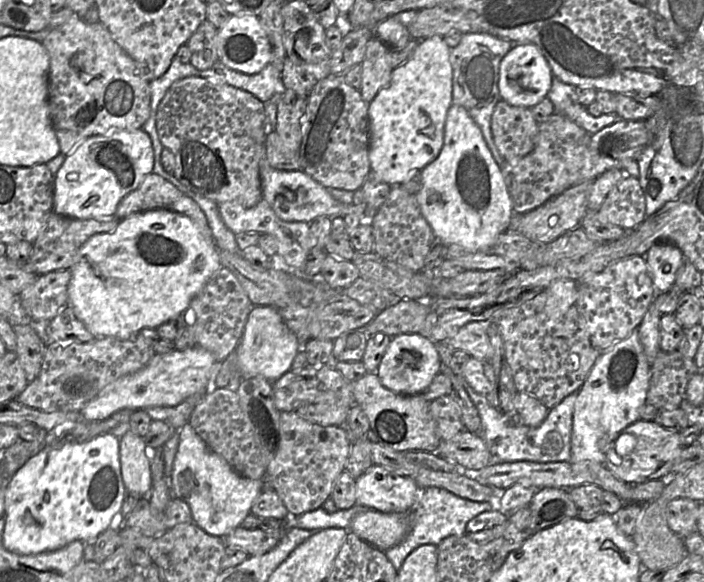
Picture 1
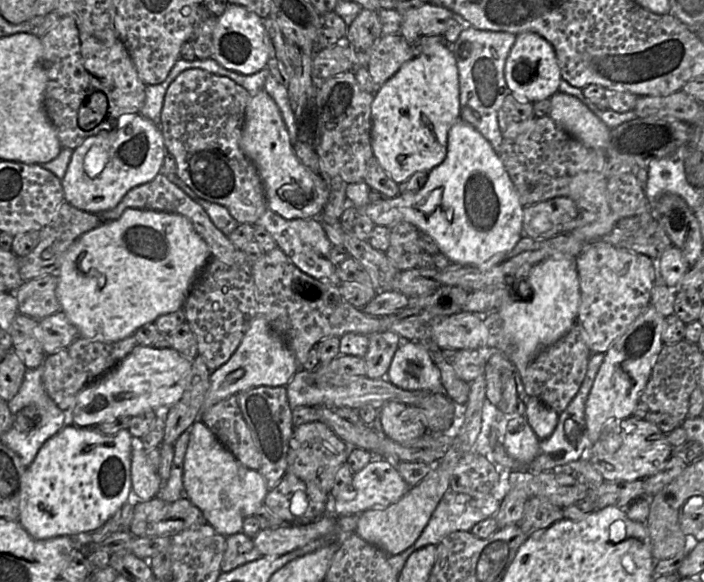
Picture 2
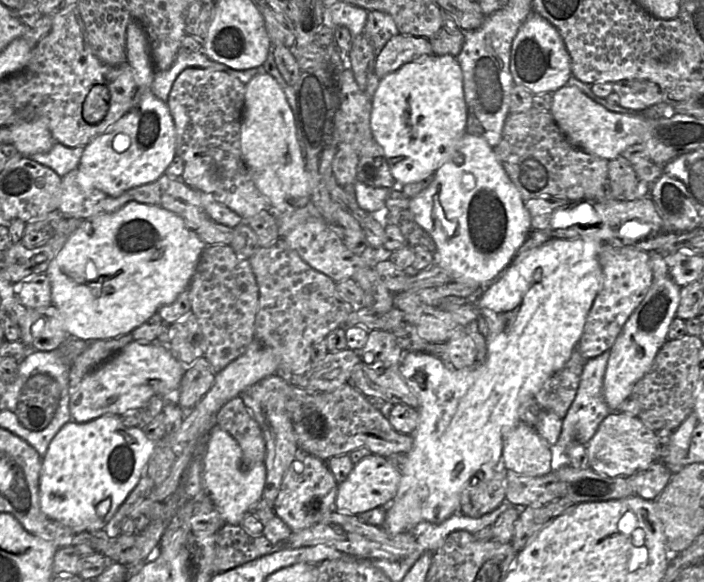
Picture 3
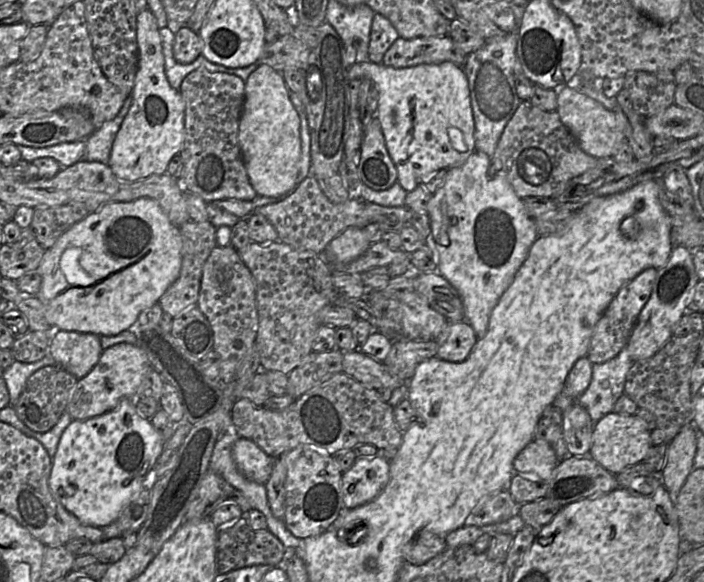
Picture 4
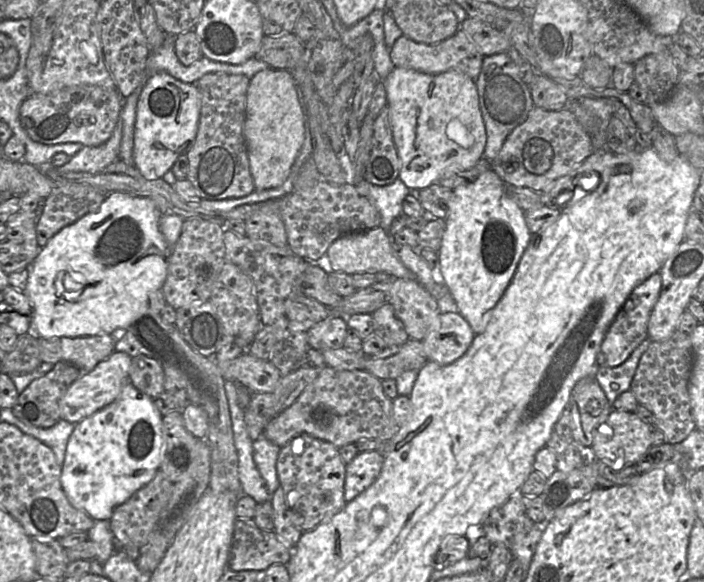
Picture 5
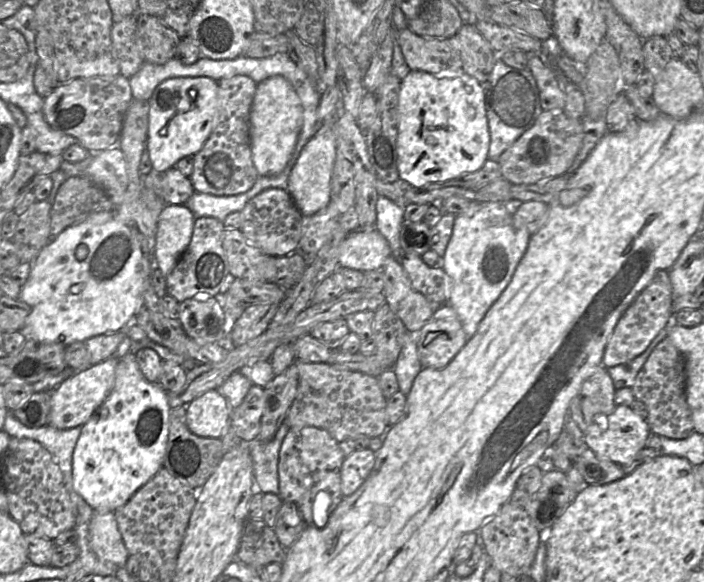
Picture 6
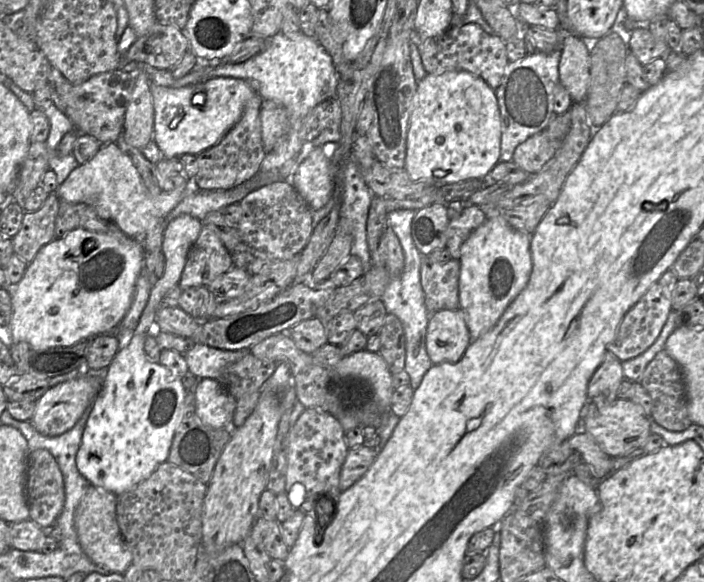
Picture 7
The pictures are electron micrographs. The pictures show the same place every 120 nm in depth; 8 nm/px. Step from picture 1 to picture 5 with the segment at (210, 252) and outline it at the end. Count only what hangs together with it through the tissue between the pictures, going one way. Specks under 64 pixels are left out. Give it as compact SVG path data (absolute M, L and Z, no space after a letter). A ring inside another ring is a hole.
M111 192L96 211L56 233L27 267L29 276L23 292L32 305L33 333L47 339L75 338L128 329L139 312L148 308L150 294L162 289L167 276L171 249L159 228L162 215L149 198Z

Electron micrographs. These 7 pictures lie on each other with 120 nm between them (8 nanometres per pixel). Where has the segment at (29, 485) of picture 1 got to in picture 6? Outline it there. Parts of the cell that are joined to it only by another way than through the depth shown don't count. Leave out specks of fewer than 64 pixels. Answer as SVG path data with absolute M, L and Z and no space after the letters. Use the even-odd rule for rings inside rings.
M128 352L118 360L114 386L102 405L82 425L72 455L73 488L94 512L114 512L162 467L171 410L167 392L158 383L145 379L137 364L135 353Z

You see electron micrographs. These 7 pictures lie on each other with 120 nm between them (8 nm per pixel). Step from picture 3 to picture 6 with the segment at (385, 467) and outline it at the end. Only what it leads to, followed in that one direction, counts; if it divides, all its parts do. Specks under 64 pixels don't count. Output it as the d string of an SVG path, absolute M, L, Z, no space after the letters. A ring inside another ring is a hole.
M370 448L355 450L345 457L340 470L342 495L352 495L367 479L375 464L375 452Z

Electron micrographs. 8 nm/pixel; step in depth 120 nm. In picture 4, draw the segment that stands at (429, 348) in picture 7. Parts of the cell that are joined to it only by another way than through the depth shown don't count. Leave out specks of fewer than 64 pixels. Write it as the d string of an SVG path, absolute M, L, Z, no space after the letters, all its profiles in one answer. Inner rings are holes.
M467 321L449 322L440 336L437 357L448 361L463 362L477 342L477 336Z

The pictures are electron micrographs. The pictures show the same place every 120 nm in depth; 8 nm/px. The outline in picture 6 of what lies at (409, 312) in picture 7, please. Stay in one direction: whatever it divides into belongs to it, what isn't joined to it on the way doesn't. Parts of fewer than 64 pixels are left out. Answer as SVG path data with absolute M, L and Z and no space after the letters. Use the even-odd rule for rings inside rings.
M379 196L376 204L377 229L391 247L393 255L397 258L403 252L400 244L400 230L404 221L405 209L393 200ZM407 331L398 359L393 365L399 385L398 391L407 396L416 376L422 369L423 366L418 356L417 335Z

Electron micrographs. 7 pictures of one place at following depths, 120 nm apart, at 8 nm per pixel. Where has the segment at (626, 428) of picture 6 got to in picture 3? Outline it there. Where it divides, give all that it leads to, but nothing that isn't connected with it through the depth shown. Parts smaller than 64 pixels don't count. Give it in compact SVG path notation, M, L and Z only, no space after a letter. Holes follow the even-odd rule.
M612 411L600 423L586 447L592 470L609 477L630 477L657 461L660 443L655 431L648 428L639 417Z

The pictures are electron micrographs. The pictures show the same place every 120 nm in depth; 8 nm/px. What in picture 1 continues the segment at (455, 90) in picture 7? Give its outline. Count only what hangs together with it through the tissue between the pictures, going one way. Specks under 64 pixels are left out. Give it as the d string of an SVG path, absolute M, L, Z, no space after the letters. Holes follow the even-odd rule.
M439 35L418 40L411 58L393 69L389 83L369 103L370 170L391 186L400 186L412 173L421 172L443 147L446 116L453 104L450 51Z

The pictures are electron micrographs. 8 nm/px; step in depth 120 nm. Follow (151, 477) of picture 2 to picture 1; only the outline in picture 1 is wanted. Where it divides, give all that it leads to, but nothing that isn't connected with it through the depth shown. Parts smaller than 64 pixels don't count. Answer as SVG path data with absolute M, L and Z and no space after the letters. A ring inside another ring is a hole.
M128 430L119 440L121 477L126 491L132 493L135 498L142 498L152 486L150 462L145 455L144 447L143 439L131 430Z

